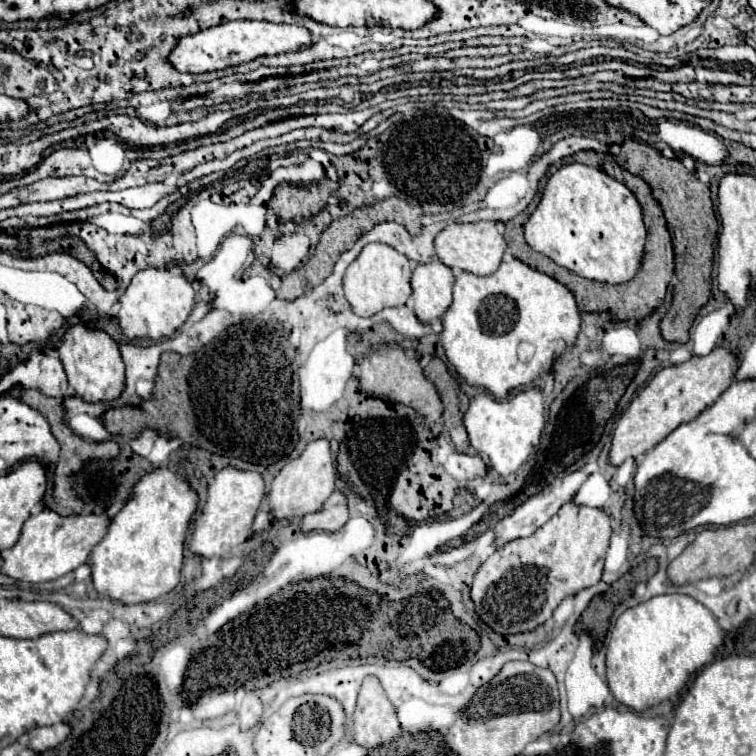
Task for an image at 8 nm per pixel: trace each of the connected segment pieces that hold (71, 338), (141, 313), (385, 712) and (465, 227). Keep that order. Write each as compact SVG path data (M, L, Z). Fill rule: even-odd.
M87 321L69 325L59 345L59 357L65 367L69 385L85 401L111 401L121 395L125 385L125 365L121 361L119 345L105 331L91 327Z
M181 265L173 267L147 267L141 269L129 283L125 295L121 297L121 309L117 313L117 321L129 339L161 339L169 337L175 329L179 329L195 303L193 283L185 277Z
M375 675L365 677L355 709L355 741L379 747L399 735L397 711Z
M477 221L477 223L453 223L447 225L437 237L435 237L435 249L439 259L453 267L471 271L475 275L491 275L501 263L503 251L505 251L505 239L497 229L495 221Z

